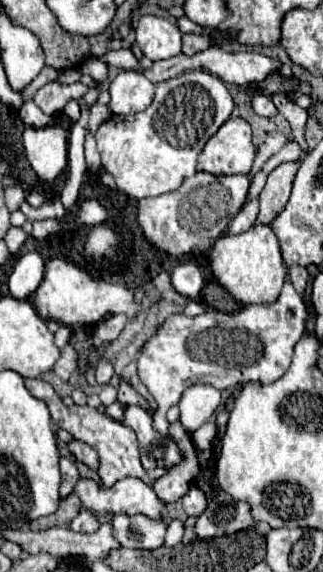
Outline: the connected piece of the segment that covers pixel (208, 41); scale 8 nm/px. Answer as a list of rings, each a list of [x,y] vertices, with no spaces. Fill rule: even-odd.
[[[183,35],[183,53],[195,55],[197,51],[203,51],[213,45],[213,39],[207,35]]]

